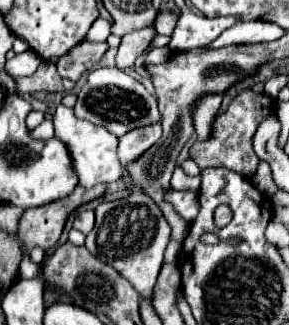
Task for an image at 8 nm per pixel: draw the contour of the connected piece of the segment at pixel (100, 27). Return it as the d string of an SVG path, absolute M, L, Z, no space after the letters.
M98 18L92 24L92 28L88 30L86 40L90 40L90 42L104 42L108 38L108 34L110 34L110 22L104 20L104 18Z

